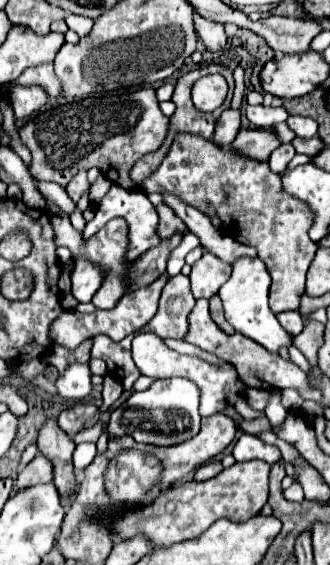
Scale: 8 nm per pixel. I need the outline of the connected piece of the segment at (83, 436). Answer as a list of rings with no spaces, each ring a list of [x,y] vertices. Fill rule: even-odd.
[[[98,422],[98,424],[94,424],[92,428],[78,432],[72,440],[74,440],[74,444],[80,444],[80,442],[96,442],[98,436],[100,436],[100,432],[102,432],[102,424]]]

